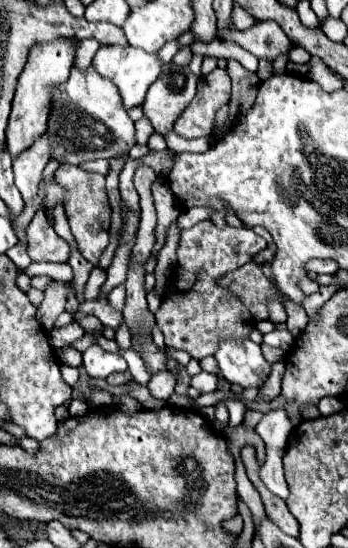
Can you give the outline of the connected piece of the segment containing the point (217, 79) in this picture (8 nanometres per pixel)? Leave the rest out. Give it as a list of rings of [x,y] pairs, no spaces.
[[[215,69],[215,71],[209,73],[207,77],[201,77],[201,79],[199,79],[197,89],[199,89],[199,93],[195,95],[193,103],[183,111],[183,125],[175,125],[177,135],[187,137],[187,139],[211,135],[217,109],[219,109],[221,105],[229,103],[229,99],[231,99],[231,79],[229,79],[229,75],[227,75],[225,69]]]

